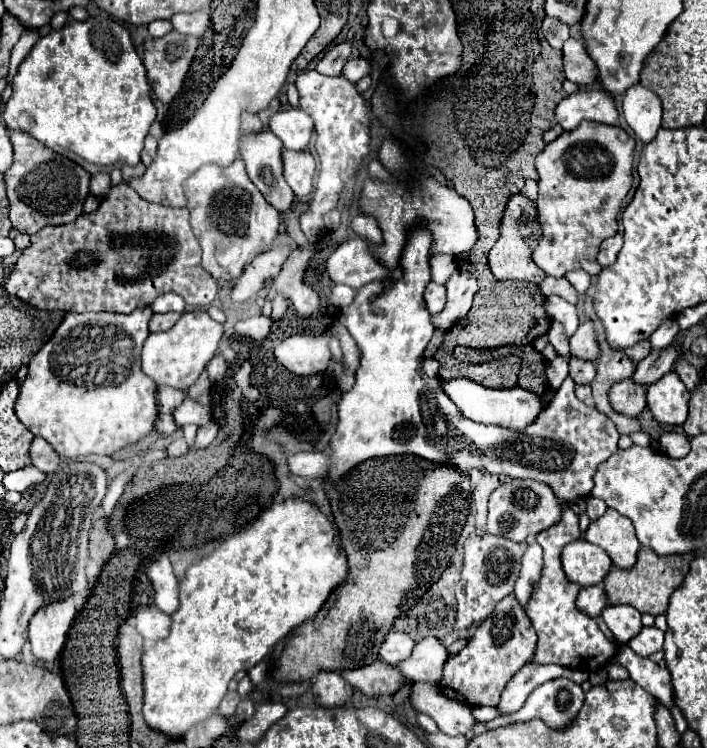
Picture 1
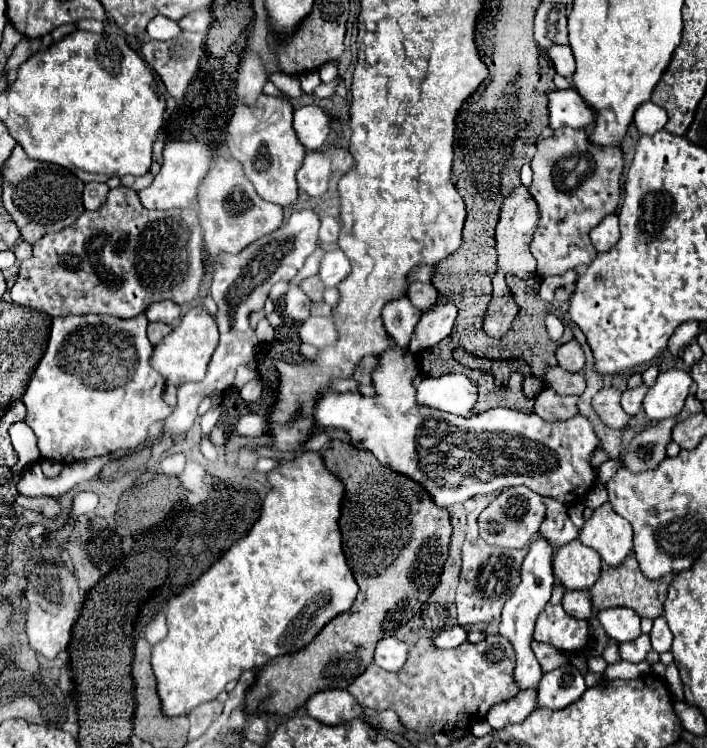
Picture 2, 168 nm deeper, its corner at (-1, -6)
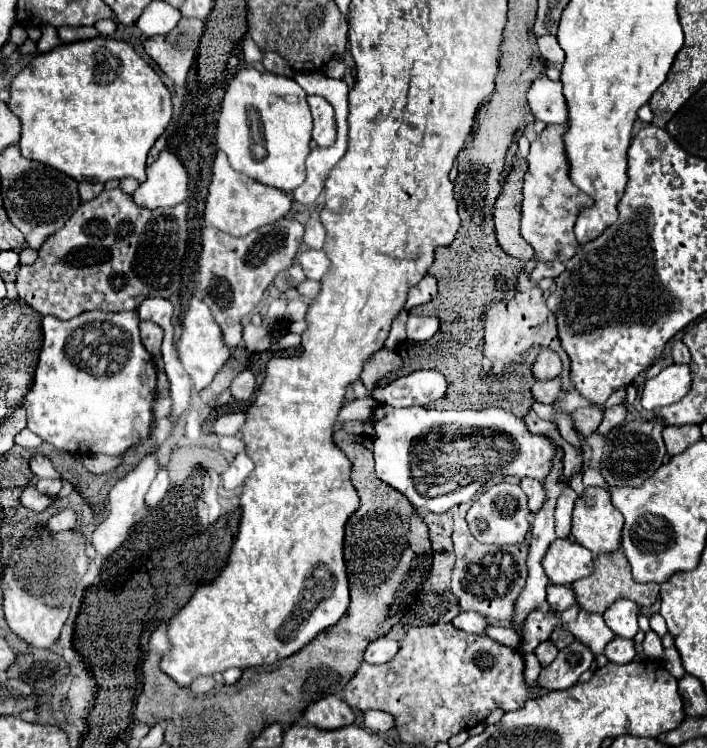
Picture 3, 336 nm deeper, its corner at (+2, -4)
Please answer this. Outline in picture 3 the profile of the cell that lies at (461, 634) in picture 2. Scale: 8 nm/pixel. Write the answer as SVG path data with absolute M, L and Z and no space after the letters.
M460 612L452 624L458 628L458 630L464 630L464 632L470 632L470 634L484 634L484 630L488 628L488 620L482 616L482 614L476 614L476 612Z

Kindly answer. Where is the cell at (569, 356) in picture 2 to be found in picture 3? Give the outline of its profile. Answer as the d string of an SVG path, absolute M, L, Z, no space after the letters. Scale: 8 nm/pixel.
M542 350L534 364L532 364L532 376L536 380L550 380L550 378L556 378L562 370L562 362L558 358L558 354L554 354L552 350Z

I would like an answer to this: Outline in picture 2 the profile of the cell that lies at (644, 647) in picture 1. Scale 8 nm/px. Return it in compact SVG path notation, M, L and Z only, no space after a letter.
M641 634L633 642L619 644L619 654L627 662L643 662L645 656L649 654L649 650L651 650L651 638L649 638L649 634Z

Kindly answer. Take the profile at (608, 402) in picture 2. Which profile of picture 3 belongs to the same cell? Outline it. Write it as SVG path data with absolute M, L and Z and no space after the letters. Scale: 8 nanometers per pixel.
M594 408L594 410L574 410L574 412L570 414L570 418L572 418L572 422L574 422L574 430L587 439L587 437L596 432L596 428L600 426L602 412L596 410L596 408Z

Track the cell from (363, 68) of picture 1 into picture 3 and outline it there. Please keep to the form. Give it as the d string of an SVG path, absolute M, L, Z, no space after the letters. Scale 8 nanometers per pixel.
M244 68L230 80L222 100L220 118L216 124L216 144L228 156L230 166L234 170L290 194L306 178L304 160L310 152L310 142L312 142L312 116L308 110L306 92L294 78L280 76L268 70L260 72L256 68Z

